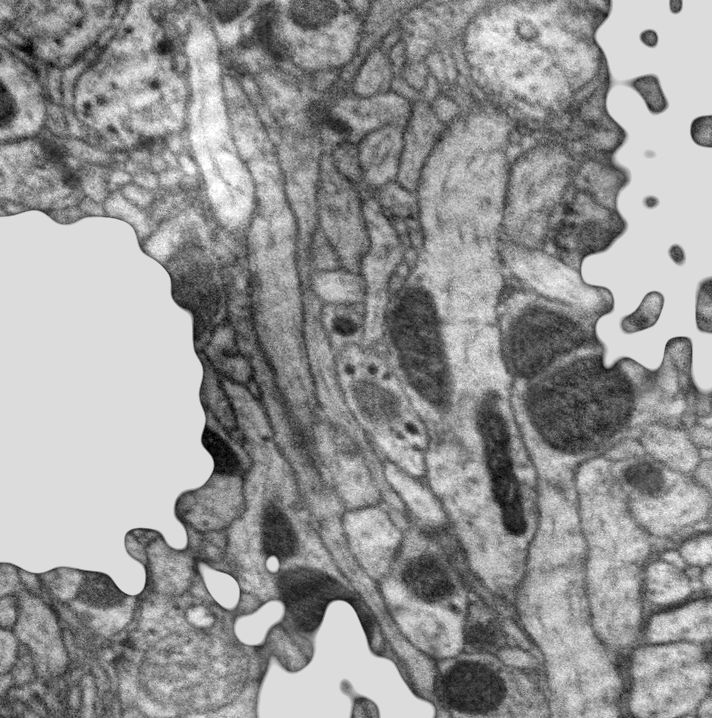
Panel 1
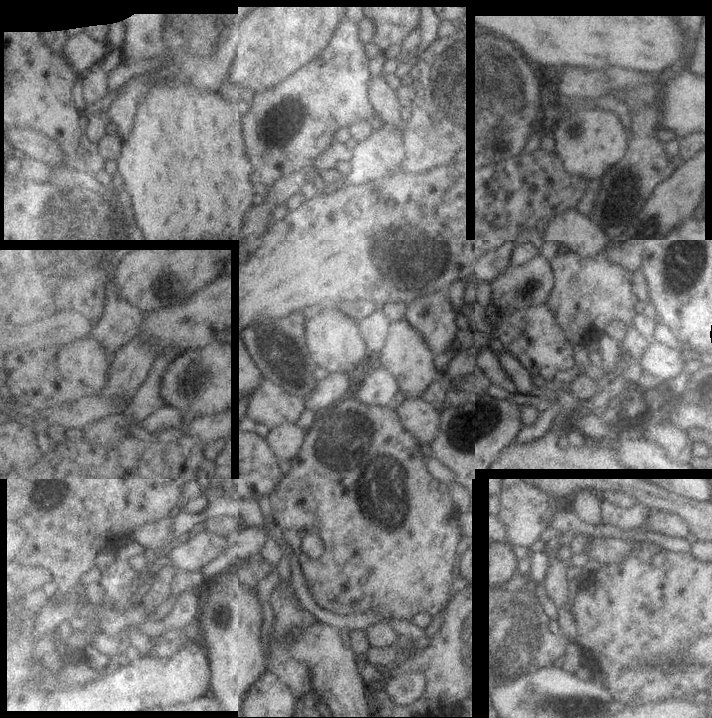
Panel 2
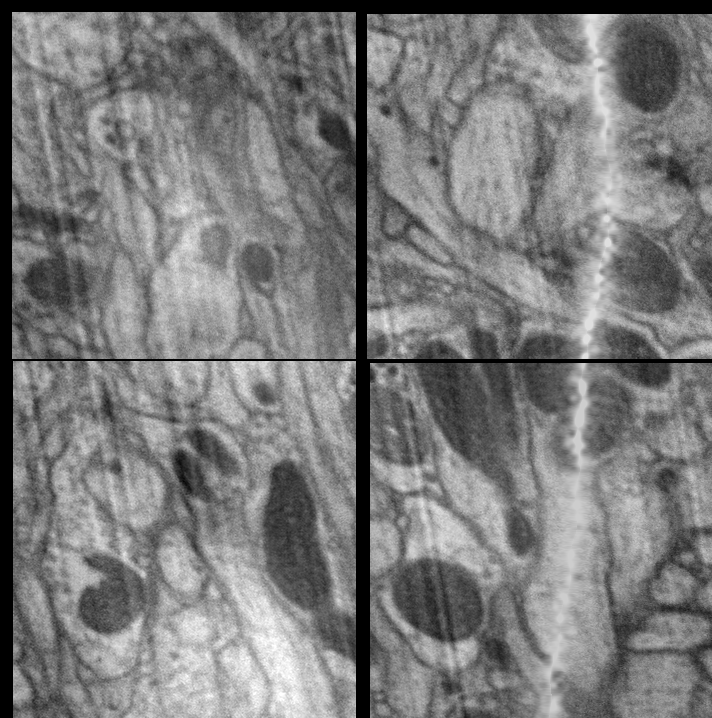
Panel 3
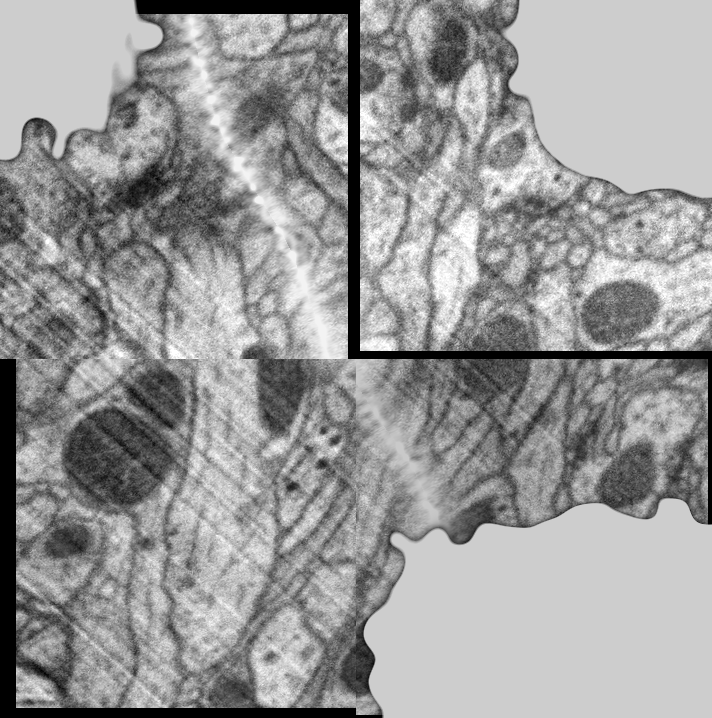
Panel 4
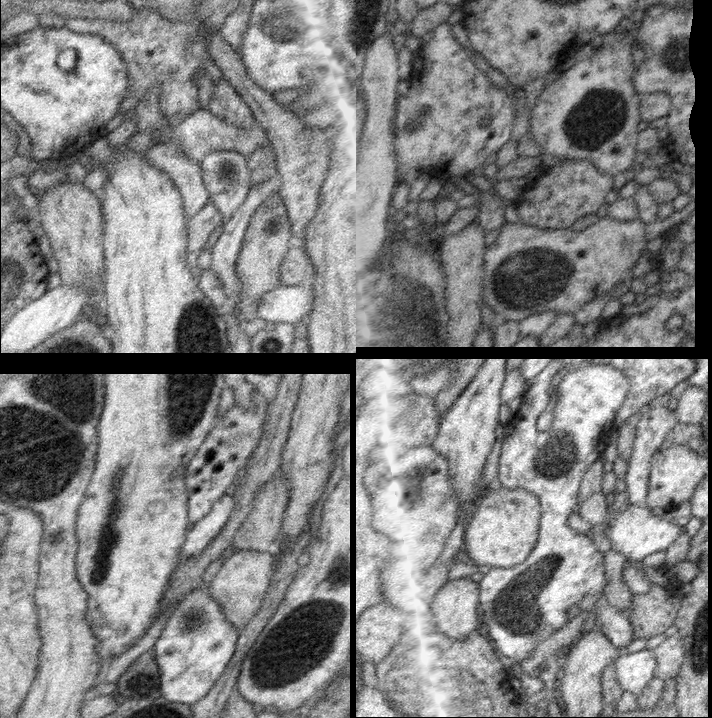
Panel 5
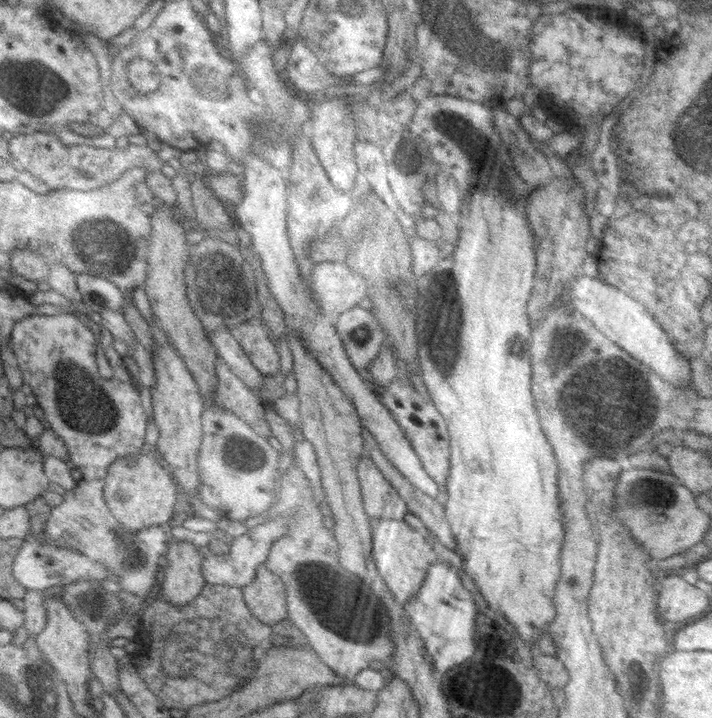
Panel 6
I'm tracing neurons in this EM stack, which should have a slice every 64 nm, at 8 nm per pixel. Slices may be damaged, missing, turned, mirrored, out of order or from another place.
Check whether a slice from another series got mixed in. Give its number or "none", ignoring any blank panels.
2

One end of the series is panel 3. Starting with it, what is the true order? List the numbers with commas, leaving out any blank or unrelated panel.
3, 1, 5, 4, 6

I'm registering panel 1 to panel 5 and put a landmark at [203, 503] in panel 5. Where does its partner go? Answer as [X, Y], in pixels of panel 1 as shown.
[410, 462]

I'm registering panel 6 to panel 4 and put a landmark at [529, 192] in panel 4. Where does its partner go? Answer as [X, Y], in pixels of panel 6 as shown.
[187, 123]

